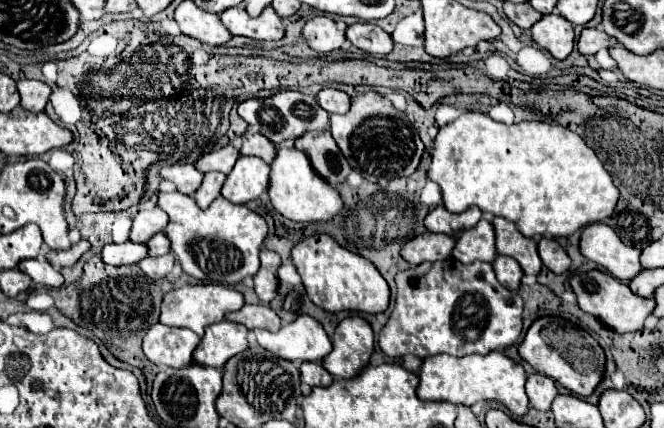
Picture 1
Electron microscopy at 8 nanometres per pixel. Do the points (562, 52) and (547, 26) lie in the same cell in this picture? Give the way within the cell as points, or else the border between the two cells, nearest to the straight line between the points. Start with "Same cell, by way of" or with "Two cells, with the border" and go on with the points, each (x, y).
Same cell, by way of (562, 38)

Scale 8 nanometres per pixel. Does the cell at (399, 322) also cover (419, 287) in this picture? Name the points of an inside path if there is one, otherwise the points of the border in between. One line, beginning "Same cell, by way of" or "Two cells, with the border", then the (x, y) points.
Same cell, by way of (429, 316)

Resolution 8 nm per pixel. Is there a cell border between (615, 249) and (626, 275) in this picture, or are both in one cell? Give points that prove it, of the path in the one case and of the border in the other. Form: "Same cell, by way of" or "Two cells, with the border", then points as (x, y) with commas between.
Same cell, by way of (612, 261)

